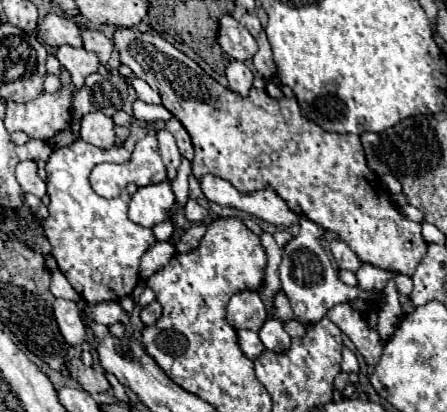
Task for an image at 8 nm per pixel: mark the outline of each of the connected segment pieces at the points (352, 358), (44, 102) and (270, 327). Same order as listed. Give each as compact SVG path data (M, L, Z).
M344 349L344 351L342 351L342 355L344 355L344 361L342 361L342 371L346 371L346 373L358 371L358 359L356 359L356 355L354 355L350 349Z
M62 69L60 73L62 79L62 89L56 93L42 93L38 99L28 101L28 103L6 103L6 117L4 117L4 125L8 129L8 133L14 131L24 131L26 135L30 135L32 139L42 139L42 141L50 141L58 131L64 131L70 127L70 101L72 101L72 81L66 69Z
M268 318L258 331L258 337L266 349L276 351L276 353L287 351L291 345L290 336L284 331L283 325L271 324L271 320Z

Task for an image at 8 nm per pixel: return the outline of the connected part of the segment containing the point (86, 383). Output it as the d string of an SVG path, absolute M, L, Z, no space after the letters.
M72 359L68 363L68 371L70 371L72 379L76 379L90 395L106 393L110 389L110 383L106 381L104 373L100 369L96 369L96 367L86 367L80 359Z

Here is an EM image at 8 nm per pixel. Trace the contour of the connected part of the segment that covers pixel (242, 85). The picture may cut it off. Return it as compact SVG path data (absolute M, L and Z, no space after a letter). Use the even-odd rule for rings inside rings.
M232 61L226 69L226 79L228 79L228 85L230 85L232 91L236 91L238 95L248 95L250 89L252 89L254 75L244 63Z

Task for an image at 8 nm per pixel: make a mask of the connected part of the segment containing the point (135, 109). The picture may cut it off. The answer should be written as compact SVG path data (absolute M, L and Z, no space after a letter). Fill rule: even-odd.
M136 99L132 103L132 115L134 119L142 119L142 121L166 121L172 117L172 113L162 107L162 105L148 105L140 99Z

